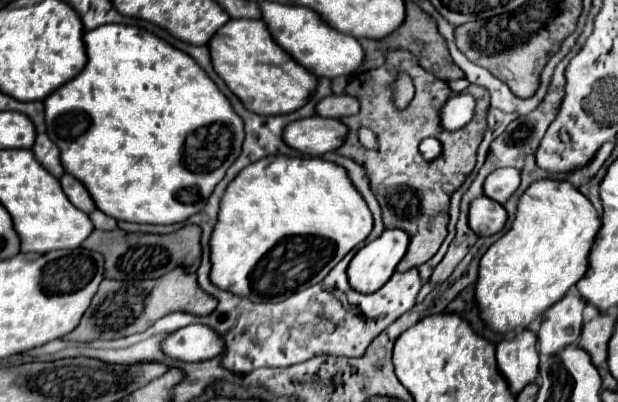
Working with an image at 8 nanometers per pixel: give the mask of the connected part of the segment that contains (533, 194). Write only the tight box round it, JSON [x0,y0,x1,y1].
[475,178,599,334]

